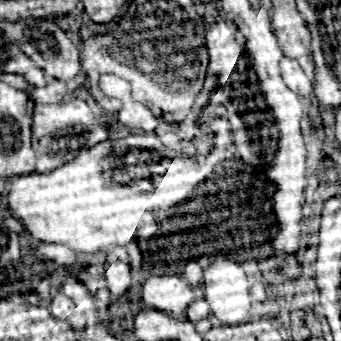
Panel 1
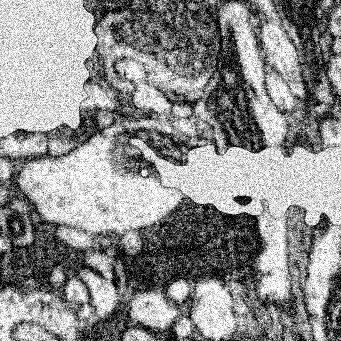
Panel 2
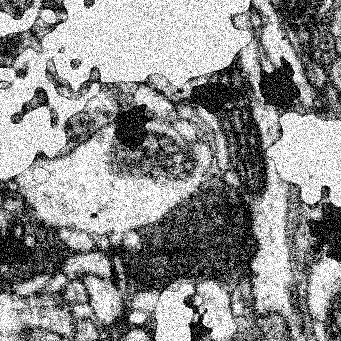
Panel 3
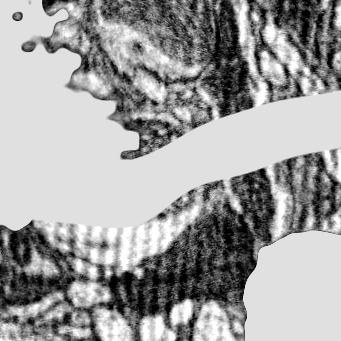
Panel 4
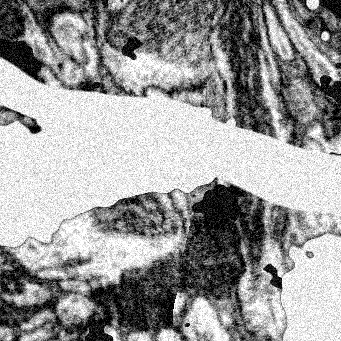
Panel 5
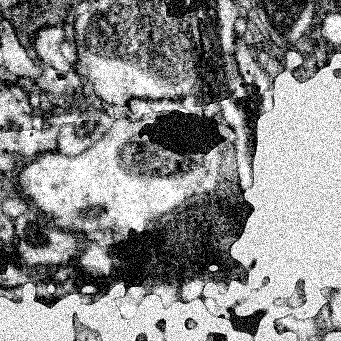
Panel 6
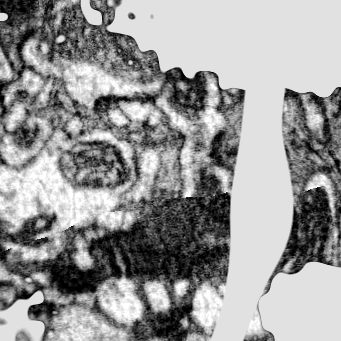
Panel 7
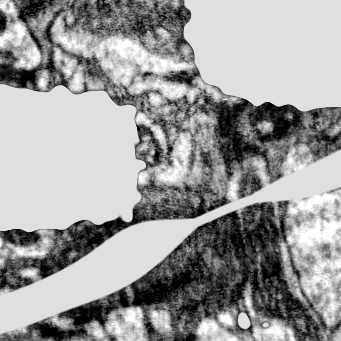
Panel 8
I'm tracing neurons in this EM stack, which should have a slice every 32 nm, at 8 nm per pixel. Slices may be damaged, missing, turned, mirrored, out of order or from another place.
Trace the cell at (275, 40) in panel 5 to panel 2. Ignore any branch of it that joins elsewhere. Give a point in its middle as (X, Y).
(277, 86)

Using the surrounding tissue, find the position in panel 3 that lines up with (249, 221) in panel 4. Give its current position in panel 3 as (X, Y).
(245, 199)

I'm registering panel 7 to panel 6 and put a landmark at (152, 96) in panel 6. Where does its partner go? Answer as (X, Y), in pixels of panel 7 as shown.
(121, 96)

